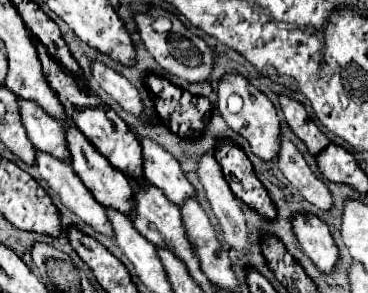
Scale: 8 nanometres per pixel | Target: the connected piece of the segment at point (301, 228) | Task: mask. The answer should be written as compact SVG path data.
M296 215L294 233L300 241L302 251L314 261L314 265L320 271L332 273L336 269L340 253L332 239L332 233L324 221L320 221L314 215Z

